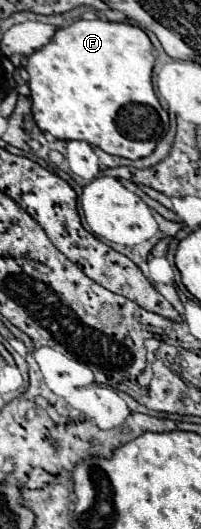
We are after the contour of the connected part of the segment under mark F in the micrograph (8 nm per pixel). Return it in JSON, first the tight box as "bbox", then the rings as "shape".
{"bbox":[25,20,169,160],"shape":[[[75,20],[67,28],[59,28],[53,40],[29,56],[25,70],[29,72],[29,88],[33,102],[33,118],[43,132],[59,140],[85,140],[99,146],[107,154],[139,160],[149,156],[163,134],[169,130],[167,110],[161,108],[153,92],[153,46],[147,34],[133,24],[105,20]]]}

